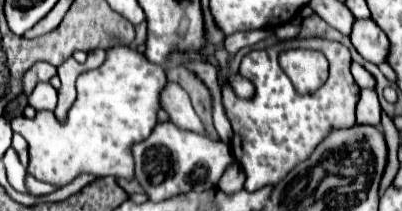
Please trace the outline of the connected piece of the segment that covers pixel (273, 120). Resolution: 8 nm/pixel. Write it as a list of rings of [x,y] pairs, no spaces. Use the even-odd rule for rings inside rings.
[[[303,37],[281,41],[269,49],[253,49],[241,61],[239,73],[255,85],[255,97],[243,101],[235,97],[233,89],[223,87],[223,105],[233,127],[231,151],[235,161],[243,167],[247,179],[245,189],[251,193],[255,189],[275,185],[291,167],[301,163],[325,137],[331,129],[353,127],[355,125],[355,107],[359,101],[359,85],[349,73],[351,55],[349,49],[341,43],[333,43],[321,37]],[[289,49],[311,49],[321,51],[329,57],[329,79],[317,91],[301,95],[293,87],[291,79],[279,65],[279,53]],[[301,139],[301,151],[293,147],[291,141]]]

